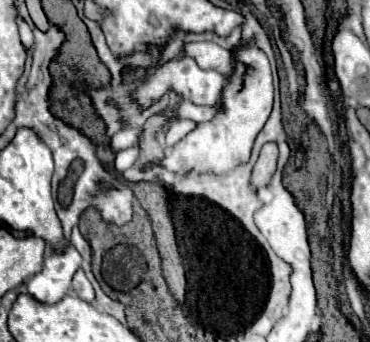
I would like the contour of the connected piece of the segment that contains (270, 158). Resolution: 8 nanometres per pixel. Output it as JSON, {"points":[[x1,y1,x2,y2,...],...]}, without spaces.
{"points":[[267,143,263,145,259,159,253,167,253,175,251,175,251,185,255,187,263,187,269,183,269,179,273,177,273,171,277,167,277,145,275,143]]}

